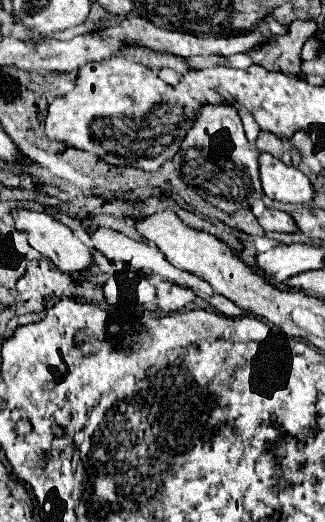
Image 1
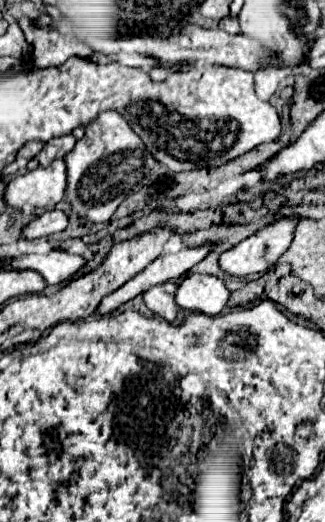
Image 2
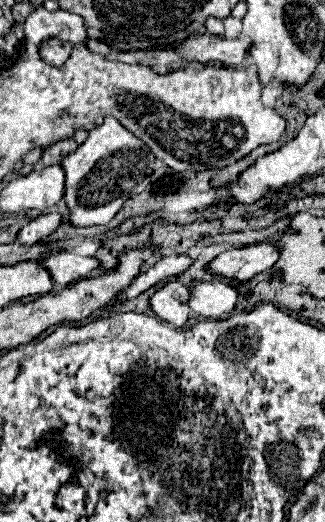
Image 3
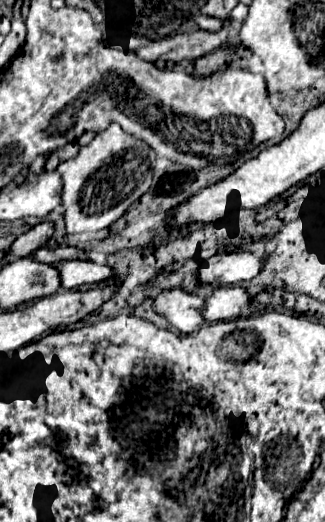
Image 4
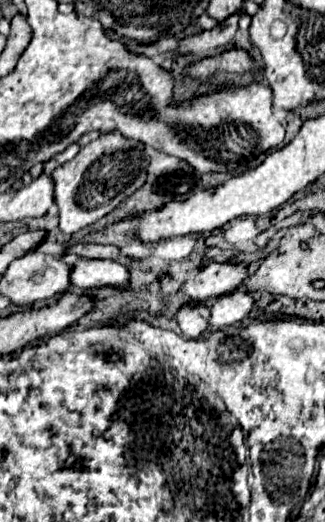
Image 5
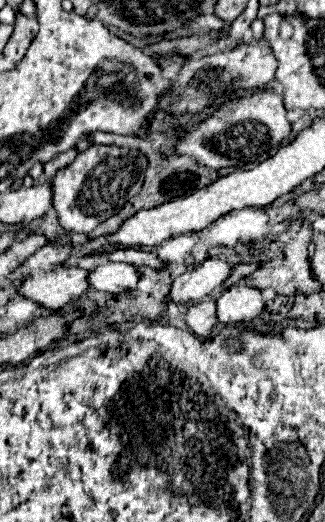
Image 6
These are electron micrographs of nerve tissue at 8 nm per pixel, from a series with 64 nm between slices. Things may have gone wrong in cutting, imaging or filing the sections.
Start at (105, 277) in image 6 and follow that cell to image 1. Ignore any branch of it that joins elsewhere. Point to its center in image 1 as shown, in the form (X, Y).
(281, 262)

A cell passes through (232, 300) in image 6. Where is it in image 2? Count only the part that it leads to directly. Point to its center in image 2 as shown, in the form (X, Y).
(204, 294)

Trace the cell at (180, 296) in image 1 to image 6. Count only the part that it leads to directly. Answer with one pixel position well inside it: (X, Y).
(201, 319)

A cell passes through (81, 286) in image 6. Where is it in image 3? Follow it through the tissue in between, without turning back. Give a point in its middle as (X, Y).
(4, 285)

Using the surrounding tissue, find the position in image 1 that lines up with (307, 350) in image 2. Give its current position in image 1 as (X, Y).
(20, 347)

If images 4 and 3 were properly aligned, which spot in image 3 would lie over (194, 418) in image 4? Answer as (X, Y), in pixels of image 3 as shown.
(192, 412)

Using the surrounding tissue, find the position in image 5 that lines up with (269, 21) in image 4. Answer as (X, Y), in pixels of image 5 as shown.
(268, 26)

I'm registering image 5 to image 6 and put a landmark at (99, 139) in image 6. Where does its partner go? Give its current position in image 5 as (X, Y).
(98, 135)

